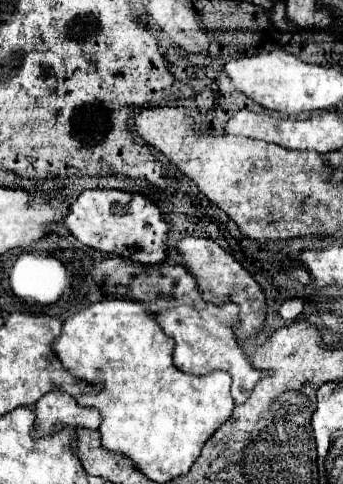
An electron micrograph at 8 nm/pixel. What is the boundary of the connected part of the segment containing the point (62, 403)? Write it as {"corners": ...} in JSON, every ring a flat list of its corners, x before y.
{"corners":[[51,391,43,395,35,405,35,427,33,427,33,439,39,439,43,435,51,435,63,427,87,427,97,429,101,423,99,411,91,407,79,407,75,399,63,391]]}

